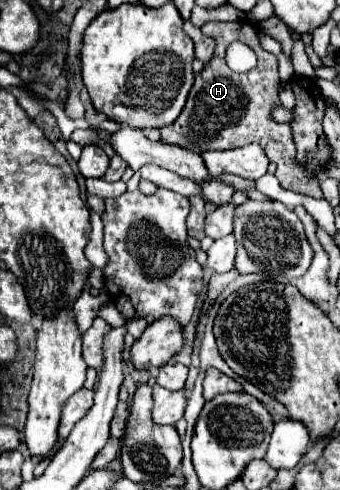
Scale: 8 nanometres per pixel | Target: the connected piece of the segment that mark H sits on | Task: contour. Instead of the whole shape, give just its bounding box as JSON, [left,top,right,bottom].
[162,21,323,197]

